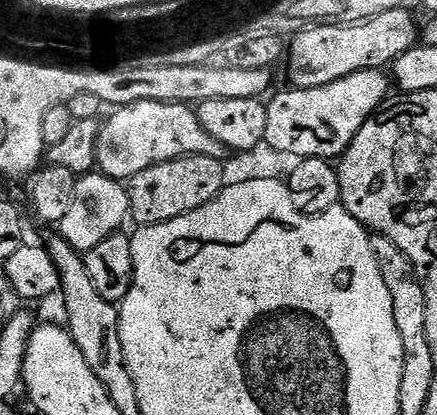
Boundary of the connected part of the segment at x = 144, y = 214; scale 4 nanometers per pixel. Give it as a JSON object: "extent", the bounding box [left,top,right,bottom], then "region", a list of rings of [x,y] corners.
{"extent":[126,156,226,226],"region":[[[183,156],[134,174],[126,184],[131,219],[137,220],[135,223],[140,226],[161,224],[206,206],[206,202],[213,200],[226,187],[224,166],[209,156]]]}

